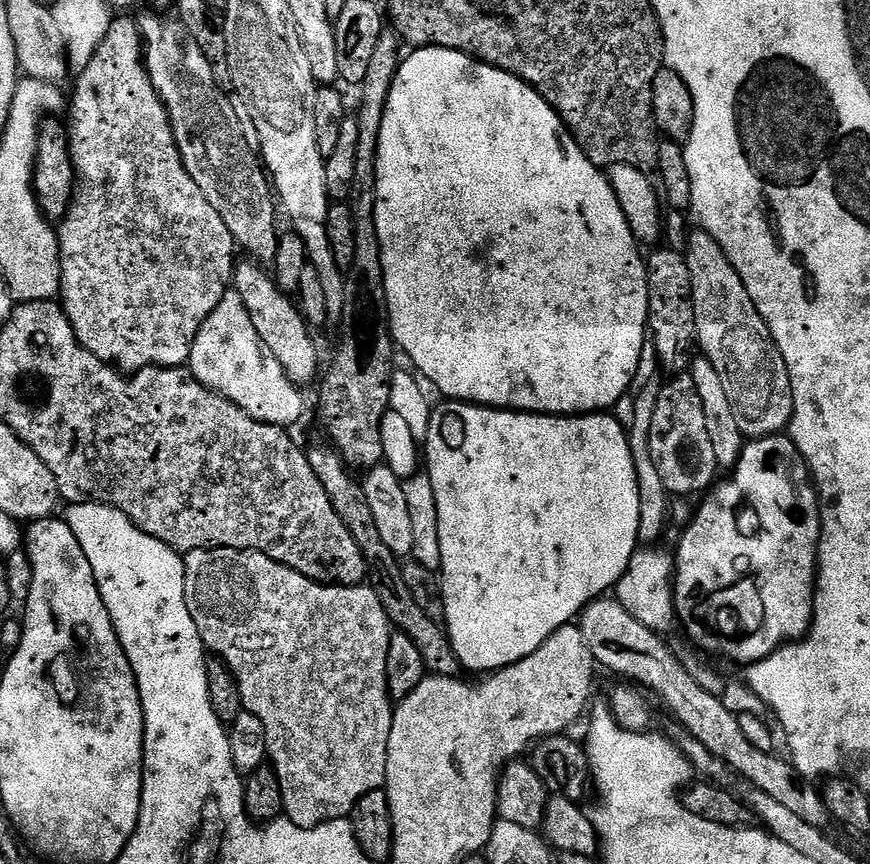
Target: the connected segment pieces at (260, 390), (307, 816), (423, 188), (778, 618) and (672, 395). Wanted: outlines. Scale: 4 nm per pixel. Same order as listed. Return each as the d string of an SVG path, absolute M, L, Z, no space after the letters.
M229 290L200 328L192 347L190 371L208 389L230 398L255 420L289 426L304 416L304 396L300 393L303 391L286 374L273 352L264 346L248 307L235 290Z
M199 548L187 553L184 556L184 581L186 582L188 609L198 626L200 636L204 639L205 649L212 651L213 648L216 651L213 653L223 660L228 669L236 675L245 709L260 718L265 726L268 742L267 759L278 774L278 782L282 782L286 819L294 822L294 826L316 828L328 820L351 817L356 811L356 803L359 800L363 800L364 796L370 794L375 788L385 787L386 762L394 711L394 701L392 695L388 693L386 658L390 650L390 638L394 625L388 619L388 612L382 606L379 591L375 587L368 588L369 586L341 588L338 584L320 584L316 580L306 578L290 566L274 562L274 558L266 554L247 552L241 548Z
M418 48L418 49L415 49L415 50L412 50L412 51L409 51L409 53L410 53L410 54L409 54L409 56L408 56L408 53L407 53L407 55L405 55L405 56L404 56L404 57L403 57L403 59L401 59L401 62L400 62L400 69L399 69L399 70L398 70L398 74L397 74L397 75L396 75L396 77L395 77L395 78L394 78L394 82L393 82L393 83L392 83L392 89L391 89L391 90L390 90L390 98L389 98L389 99L388 99L388 105L386 105L386 106L385 106L385 108L384 108L384 117L383 117L383 118L382 118L382 134L381 134L381 135L380 135L380 145L379 145L379 146L378 146L378 158L377 158L377 159L376 159L376 225L377 225L377 226L378 226L378 242L379 242L379 243L380 243L380 249L381 249L381 250L382 250L382 270L383 270L383 271L384 271L384 285L385 285L385 286L386 286L386 298L387 298L387 299L388 299L388 319L389 319L389 321L390 321L390 323L391 323L391 326L392 326L392 338L393 338L393 341L394 341L394 343L395 343L395 345L396 345L396 347L397 347L397 349L399 349L399 351L400 351L400 352L401 352L401 353L403 353L403 355L404 355L404 352L405 352L405 354L406 354L406 355L408 355L408 356L409 356L409 358L410 358L410 359L412 359L412 364L413 364L413 366L412 366L412 365L411 365L411 367L412 367L412 368L413 368L413 369L415 369L415 371L416 371L416 372L417 372L417 373L419 373L419 375L420 375L420 376L421 376L421 377L423 377L423 379L424 379L424 380L425 380L425 381L427 381L427 380L426 380L426 379L428 379L428 380L429 380L429 382L430 382L430 383L432 383L432 384L433 384L433 386L434 386L434 387L436 387L436 388L437 388L437 390L438 390L438 391L440 391L440 392L441 392L441 394L442 394L442 395L444 395L444 396L441 396L441 397L444 397L444 398L451 398L451 399L452 399L452 400L453 400L453 401L456 401L456 402L467 402L467 403L470 403L470 404L479 404L479 405L481 405L481 406L483 406L483 407L486 407L486 408L503 408L503 409L505 409L505 410L511 410L511 411L514 411L514 412L541 412L541 414L543 414L543 415L544 415L544 416L583 416L583 415L585 415L585 414L591 414L591 413L593 413L593 412L602 412L602 413L607 413L607 412L608 412L608 411L609 411L609 410L612 410L612 407L614 407L614 406L615 406L615 404L616 404L616 403L618 403L618 402L619 402L619 400L620 400L620 399L622 399L622 398L623 398L623 396L624 396L624 395L626 395L626 394L627 394L627 392L628 392L628 387L630 387L630 386L631 386L631 384L632 384L632 383L634 383L634 382L635 382L635 380L636 380L636 375L638 375L638 374L639 374L639 372L640 372L640 359L642 359L642 358L643 358L643 356L644 356L644 344L645 344L645 348L646 348L646 337L647 337L647 336L648 336L648 335L649 335L649 332L650 332L650 325L649 325L649 323L648 323L648 310L649 310L649 307L650 307L650 293L649 293L649 290L648 290L648 265L647 265L647 263L646 263L646 260L645 260L645 257L644 257L644 256L643 256L643 255L642 255L642 256L641 256L641 257L640 257L640 252L639 252L639 250L640 250L640 251L641 251L641 249L640 249L640 248L639 248L639 247L638 247L638 241L637 241L637 239L636 239L636 237L635 237L635 236L633 236L633 235L632 235L632 231L631 231L631 230L630 230L630 226L629 226L629 225L628 225L628 223L627 223L627 222L626 222L626 214L625 214L625 213L624 213L624 211L623 211L623 210L622 210L622 206L621 206L621 205L620 205L620 203L619 203L619 202L618 202L618 198L617 198L617 197L616 197L616 195L615 195L615 194L614 194L614 190L613 190L613 189L612 189L612 184L611 184L611 183L610 183L610 182L609 182L609 181L608 181L608 178L607 178L607 175L605 175L605 173L604 173L604 172L603 172L603 171L602 171L602 169L601 169L601 168L599 168L599 167L598 167L598 166L597 166L597 165L596 165L596 163L595 163L595 162L594 162L594 161L593 161L593 160L592 160L592 159L591 159L591 158L589 158L589 156L588 156L588 154L587 154L587 152L585 152L585 151L584 151L584 149L583 149L583 148L581 148L581 146L580 146L580 144L579 144L579 142L577 142L577 140L576 140L576 138L575 138L575 136L573 136L573 135L572 135L572 130L571 130L571 128L569 128L569 127L568 127L568 125L567 125L567 124L565 124L565 123L564 123L564 119L563 119L563 118L562 118L562 117L561 117L561 116L560 116L560 114L559 114L559 112L557 112L557 111L556 111L556 109L555 109L555 108L553 108L553 107L552 107L552 105L551 105L551 104L549 104L549 103L548 103L548 101L547 101L547 100L545 100L545 99L544 99L544 97L543 97L543 96L541 96L541 95L540 95L540 93L539 93L539 92L537 92L537 91L536 91L536 89L535 89L535 88L533 88L533 87L532 87L532 85L530 85L530 84L528 84L528 83L526 83L526 82L525 82L525 80L521 80L521 79L520 79L520 77L519 77L519 76L516 76L516 75L515 75L515 74L513 74L513 73L512 73L512 72L504 72L504 71L502 71L502 70L501 70L501 68L495 68L495 66L494 66L494 65L493 65L493 64L486 64L486 63L484 63L484 61L482 61L482 60L477 60L477 59L475 59L475 58L473 58L473 57L471 57L471 56L467 56L467 54L465 54L465 53L464 53L464 52L455 52L455 51L454 51L454 50L450 50L450 49L449 49L449 48Z
M777 434L775 436L762 436L752 438L743 445L743 450L739 461L734 467L732 480L721 479L701 499L704 500L695 509L692 520L683 529L684 532L680 536L680 545L674 548L674 590L677 595L685 594L685 596L693 596L700 591L711 594L712 600L716 600L716 604L720 604L720 608L728 608L728 603L732 603L732 608L740 608L740 604L744 604L744 596L750 594L748 589L751 579L762 579L762 587L764 588L764 596L768 596L768 600L764 600L764 604L768 604L768 612L764 612L764 608L760 608L760 604L756 604L756 600L752 600L752 614L749 614L748 608L740 608L740 620L748 620L749 624L753 624L756 632L760 632L761 626L767 625L767 620L772 620L772 624L777 624L778 632L784 635L792 635L789 637L799 638L807 633L814 619L814 597L818 587L818 557L820 555L820 533L822 531L822 501L817 485L814 483L814 475L809 467L804 455L800 453L798 446L792 441L792 437L787 434Z
M686 376L677 377L676 382L663 385L658 404L651 422L651 453L658 466L663 486L672 494L675 490L685 490L685 495L701 495L709 491L717 481L716 472L720 461L708 434L706 414L694 383Z

